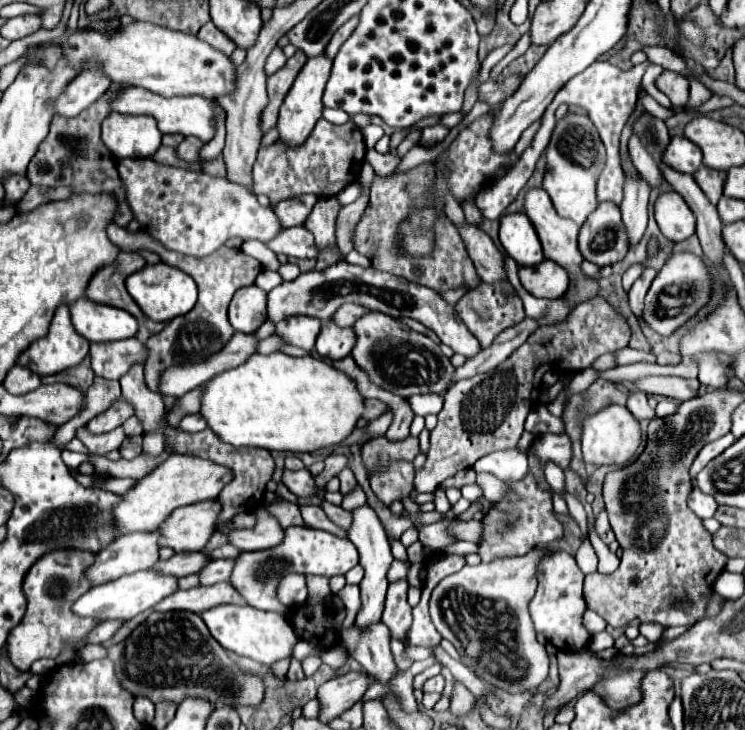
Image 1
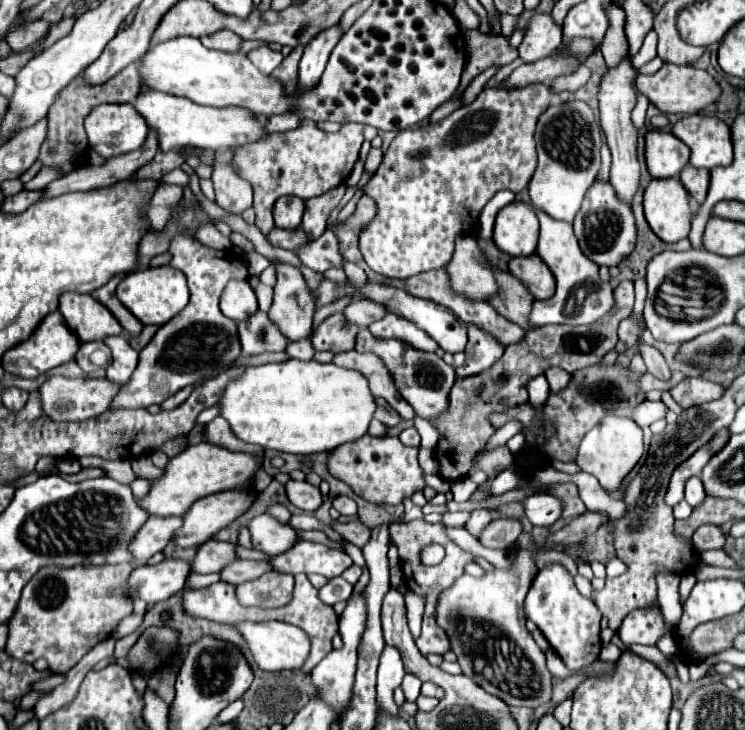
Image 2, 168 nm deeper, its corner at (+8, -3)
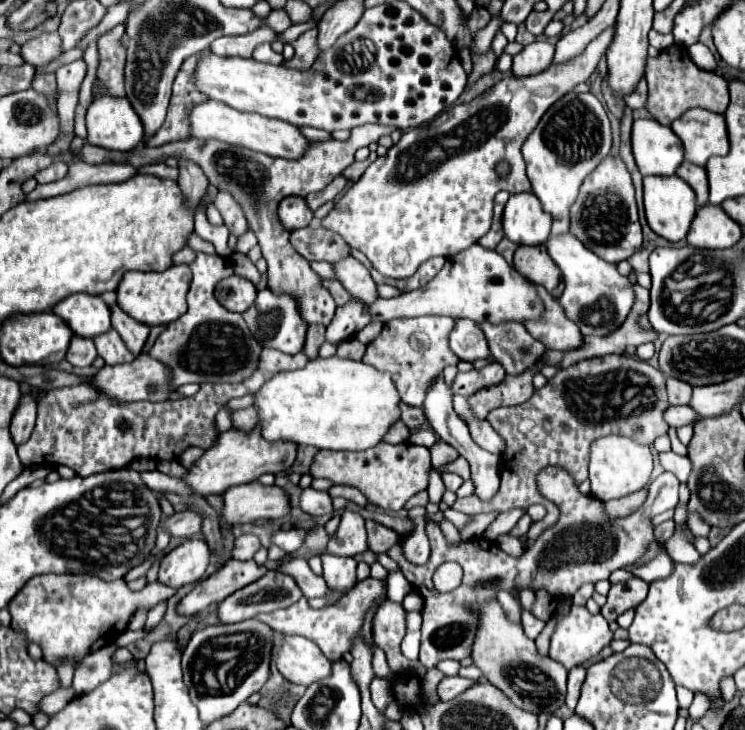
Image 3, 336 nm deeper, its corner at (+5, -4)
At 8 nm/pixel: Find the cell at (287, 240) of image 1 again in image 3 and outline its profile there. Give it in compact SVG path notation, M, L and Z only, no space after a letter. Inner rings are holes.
M353 256L341 258L337 262L333 262L333 270L335 270L335 278L343 284L343 288L357 300L361 302L375 302L377 290L375 290L375 282L369 276L369 270L355 260Z

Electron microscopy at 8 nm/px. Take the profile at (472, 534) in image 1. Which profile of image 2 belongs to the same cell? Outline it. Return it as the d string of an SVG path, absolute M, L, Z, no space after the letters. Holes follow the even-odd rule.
M496 519L480 533L478 541L490 549L504 549L512 545L520 533L522 523L518 519Z

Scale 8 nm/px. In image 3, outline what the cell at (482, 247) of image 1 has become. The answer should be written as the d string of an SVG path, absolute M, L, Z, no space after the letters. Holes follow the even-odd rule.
M535 286L535 288L545 306L545 312L541 314L539 320L523 322L527 332L533 338L541 340L551 350L571 350L573 346L579 346L579 342L583 340L583 334L579 332L579 328L565 318L559 302L543 286Z

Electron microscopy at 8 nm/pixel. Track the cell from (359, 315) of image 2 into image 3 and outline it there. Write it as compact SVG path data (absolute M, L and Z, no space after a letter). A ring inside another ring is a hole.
M473 244L467 250L447 258L443 270L423 288L413 292L403 292L395 298L377 298L367 306L367 312L373 322L389 322L395 318L413 318L423 314L443 314L451 318L469 318L473 322L491 322L499 324L505 320L523 322L527 318L539 318L543 304L537 296L537 290L527 282L515 268L511 268L501 254L495 250Z

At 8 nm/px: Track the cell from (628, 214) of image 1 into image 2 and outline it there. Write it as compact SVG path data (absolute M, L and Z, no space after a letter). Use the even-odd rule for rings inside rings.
M626 53L626 57L616 65L610 67L602 81L600 81L600 91L598 91L598 101L600 101L600 125L606 135L608 147L612 151L612 169L610 169L610 183L616 189L618 197L622 201L632 203L632 197L638 189L638 179L640 179L640 165L636 159L636 129L632 125L630 113L636 105L636 93L634 93L634 77L638 71L632 65L632 55Z

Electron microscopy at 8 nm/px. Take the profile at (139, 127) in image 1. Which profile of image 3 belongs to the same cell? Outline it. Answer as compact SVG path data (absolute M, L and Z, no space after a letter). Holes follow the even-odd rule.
M95 98L85 114L87 142L129 152L143 140L143 122L127 98Z

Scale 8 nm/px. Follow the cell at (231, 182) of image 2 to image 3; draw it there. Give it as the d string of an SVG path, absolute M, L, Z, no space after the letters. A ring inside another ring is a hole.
M219 192L217 198L213 200L213 204L217 206L217 210L221 212L223 216L223 222L225 226L231 230L231 234L235 236L241 236L245 230L247 230L247 218L245 218L245 212L241 208L241 204L229 194L229 192Z

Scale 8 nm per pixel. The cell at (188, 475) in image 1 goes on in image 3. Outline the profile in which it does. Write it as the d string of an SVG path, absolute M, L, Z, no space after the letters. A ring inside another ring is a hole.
M227 430L217 436L213 446L209 446L191 468L187 468L187 474L181 480L197 496L205 498L211 494L223 494L229 486L253 482L263 474L277 474L291 468L295 452L297 446L291 442L263 442L255 430L251 434L235 434L235 430Z

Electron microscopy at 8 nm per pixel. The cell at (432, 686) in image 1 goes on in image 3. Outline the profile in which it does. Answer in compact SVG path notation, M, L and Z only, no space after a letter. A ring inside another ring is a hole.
M451 676L451 678L443 678L437 686L437 694L441 698L441 702L447 702L447 700L453 700L457 694L461 694L467 686L473 686L475 680L467 680L467 678L461 678L461 676Z

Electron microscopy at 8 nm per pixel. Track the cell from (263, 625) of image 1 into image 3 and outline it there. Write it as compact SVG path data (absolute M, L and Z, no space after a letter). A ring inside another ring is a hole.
M287 634L283 638L283 644L275 650L273 660L277 664L277 670L287 680L291 680L293 684L305 684L305 686L309 686L311 682L315 682L319 678L325 678L331 672L331 662L323 656L323 652L319 650L319 646L315 642L311 642L309 638L305 638L305 636L289 636Z

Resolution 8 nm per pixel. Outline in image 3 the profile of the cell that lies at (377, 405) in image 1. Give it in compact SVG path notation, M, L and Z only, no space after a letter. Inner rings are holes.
M401 404L399 410L401 410L401 420L407 424L409 430L415 430L415 428L419 428L425 422L421 408L411 408L407 404Z

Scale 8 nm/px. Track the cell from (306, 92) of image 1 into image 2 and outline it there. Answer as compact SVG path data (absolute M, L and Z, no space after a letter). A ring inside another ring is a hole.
M334 25L332 29L324 29L324 33L320 33L320 37L314 37L306 45L302 61L300 61L300 71L298 71L300 89L306 91L318 83L318 79L326 67L326 61L328 61L332 49L336 47L336 43L340 41L340 37L342 37L342 29L340 29L340 25Z

